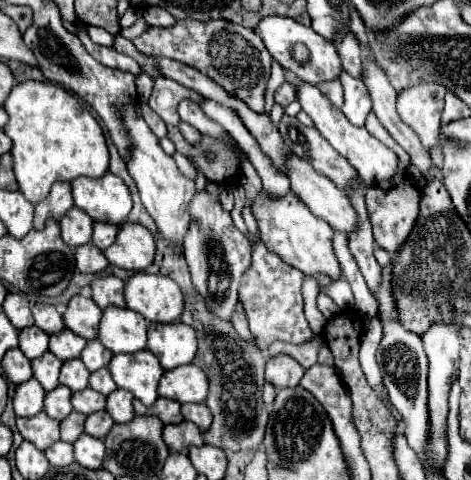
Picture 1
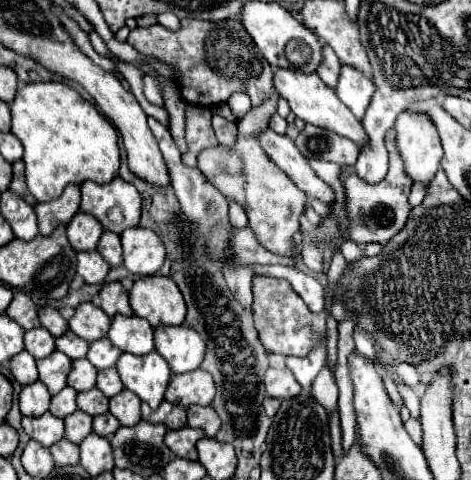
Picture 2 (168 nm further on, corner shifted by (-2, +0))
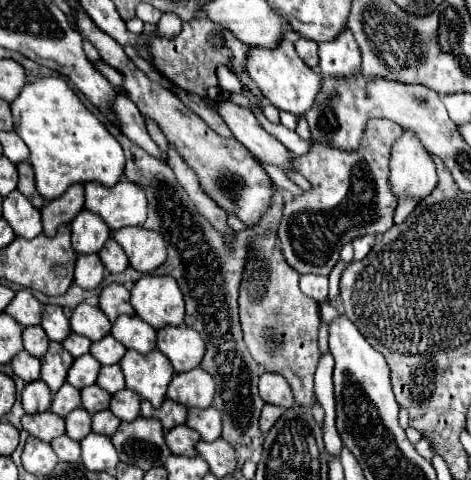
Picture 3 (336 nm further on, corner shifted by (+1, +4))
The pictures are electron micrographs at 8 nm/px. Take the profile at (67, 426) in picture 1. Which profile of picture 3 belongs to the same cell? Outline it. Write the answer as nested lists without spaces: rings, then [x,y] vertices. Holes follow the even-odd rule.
[[[77,408],[69,412],[65,418],[65,432],[73,440],[83,440],[91,432],[91,414],[85,408]]]

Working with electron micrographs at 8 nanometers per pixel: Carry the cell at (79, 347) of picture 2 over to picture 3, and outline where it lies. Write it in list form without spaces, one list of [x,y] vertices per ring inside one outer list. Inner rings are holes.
[[[71,332],[71,336],[67,336],[63,342],[63,348],[73,356],[73,358],[79,358],[83,354],[89,352],[89,346],[91,346],[91,340],[85,338],[85,336],[79,336],[75,332]]]

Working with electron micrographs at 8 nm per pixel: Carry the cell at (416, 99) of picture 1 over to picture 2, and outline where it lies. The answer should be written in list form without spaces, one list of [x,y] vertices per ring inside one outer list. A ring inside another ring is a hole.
[[[406,112],[398,116],[394,128],[396,128],[396,146],[404,160],[406,176],[412,182],[420,182],[428,186],[436,176],[440,168],[440,158],[442,158],[442,148],[440,148],[440,138],[436,128],[432,128],[432,122],[426,116],[406,116]]]

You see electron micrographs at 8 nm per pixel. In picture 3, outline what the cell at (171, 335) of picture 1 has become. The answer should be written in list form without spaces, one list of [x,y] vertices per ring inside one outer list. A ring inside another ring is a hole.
[[[165,326],[157,330],[157,348],[169,358],[175,372],[197,368],[205,354],[201,334],[189,326]]]

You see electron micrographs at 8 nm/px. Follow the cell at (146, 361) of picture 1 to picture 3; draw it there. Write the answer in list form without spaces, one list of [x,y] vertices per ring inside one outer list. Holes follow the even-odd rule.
[[[127,350],[119,366],[123,370],[127,388],[137,392],[143,400],[149,400],[153,408],[159,408],[175,374],[167,356],[163,356],[159,350],[153,350],[149,354]]]

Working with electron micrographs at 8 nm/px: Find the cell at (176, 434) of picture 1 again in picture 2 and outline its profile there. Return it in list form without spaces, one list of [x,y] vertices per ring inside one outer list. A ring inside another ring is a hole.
[[[184,426],[180,430],[170,430],[164,438],[164,444],[178,456],[186,460],[198,460],[196,454],[196,442],[204,438],[204,430],[196,430],[190,426]]]

